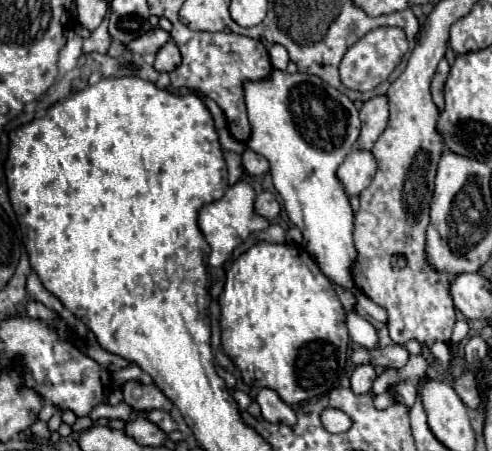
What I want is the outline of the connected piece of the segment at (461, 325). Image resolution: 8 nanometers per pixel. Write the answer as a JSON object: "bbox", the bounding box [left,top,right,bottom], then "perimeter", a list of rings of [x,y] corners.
{"bbox":[451,320,469,343],"perimeter":[[[457,320],[451,336],[453,343],[460,343],[462,340],[468,337],[469,326],[465,320]]]}

